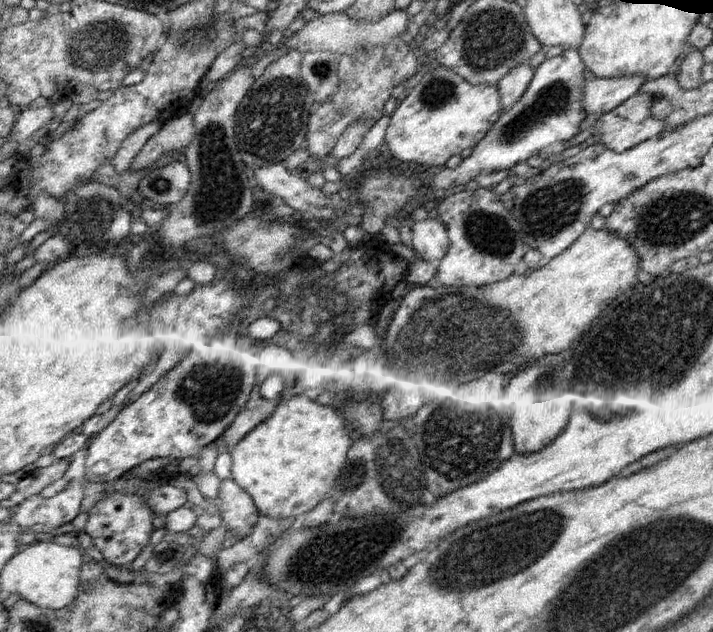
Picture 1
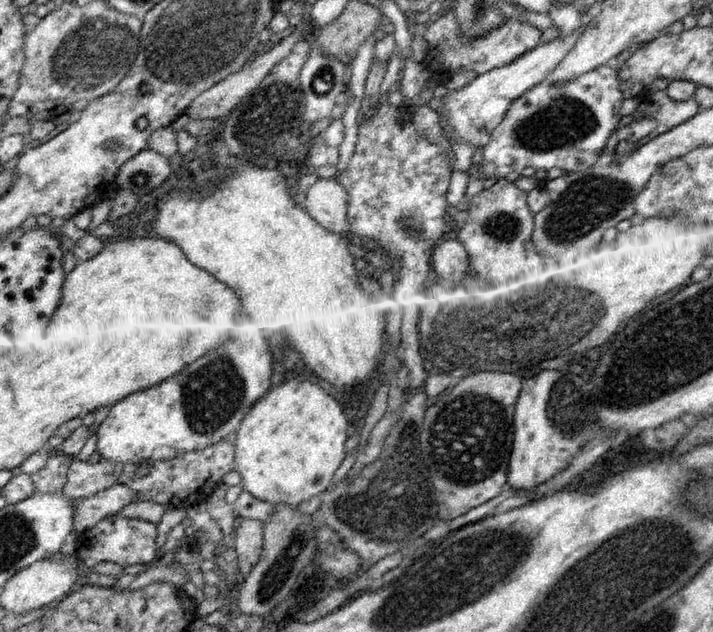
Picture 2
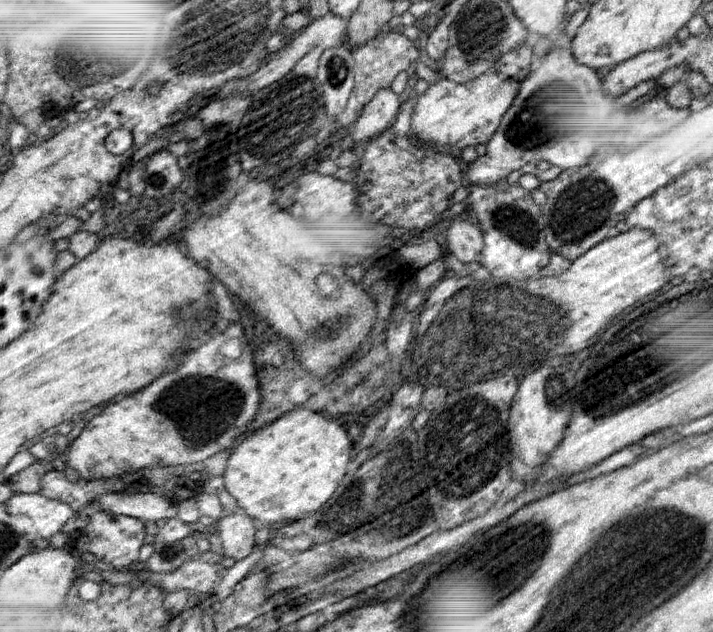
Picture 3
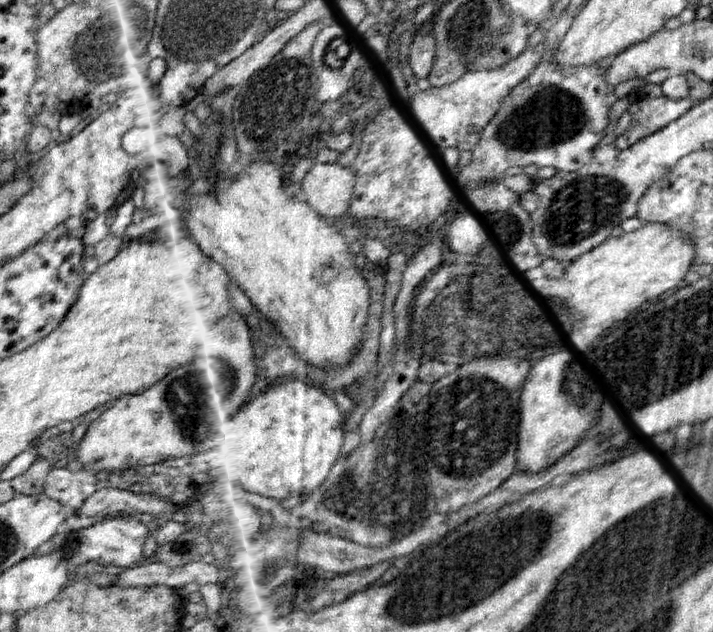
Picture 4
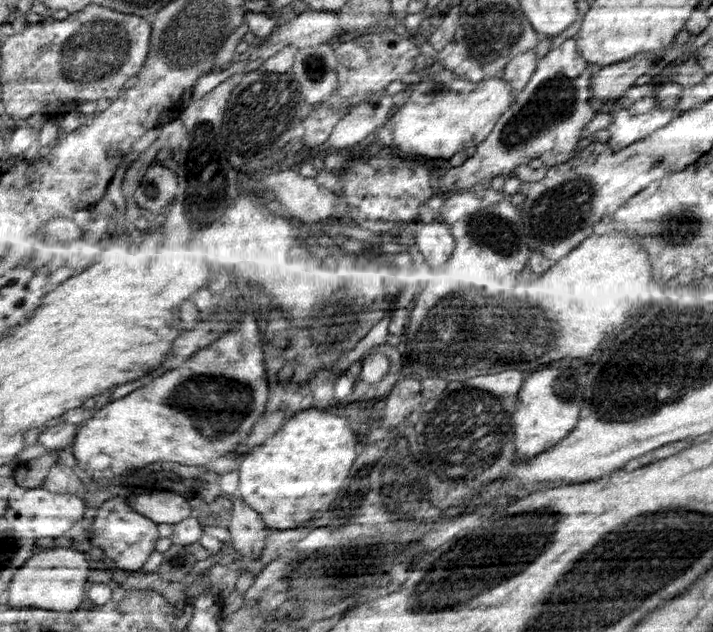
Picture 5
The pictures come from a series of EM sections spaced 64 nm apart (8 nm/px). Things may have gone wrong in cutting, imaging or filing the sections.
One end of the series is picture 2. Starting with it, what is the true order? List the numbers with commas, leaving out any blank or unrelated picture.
2, 4, 3, 5, 1

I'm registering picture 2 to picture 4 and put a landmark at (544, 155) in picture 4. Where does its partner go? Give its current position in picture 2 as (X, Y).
(547, 156)

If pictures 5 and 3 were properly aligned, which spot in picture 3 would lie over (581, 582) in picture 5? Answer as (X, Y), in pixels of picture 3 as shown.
(581, 591)

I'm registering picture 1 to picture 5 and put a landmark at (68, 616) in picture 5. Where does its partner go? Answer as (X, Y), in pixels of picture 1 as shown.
(59, 608)

